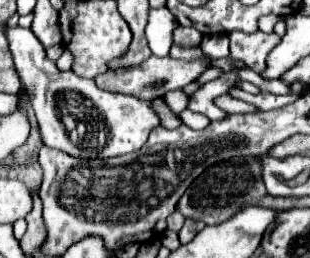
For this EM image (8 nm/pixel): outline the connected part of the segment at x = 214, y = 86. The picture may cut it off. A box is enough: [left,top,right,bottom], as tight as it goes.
[189,72,239,120]

